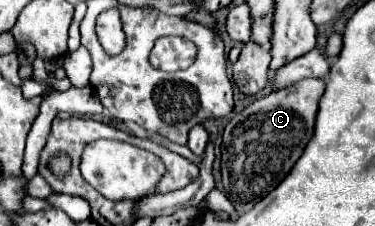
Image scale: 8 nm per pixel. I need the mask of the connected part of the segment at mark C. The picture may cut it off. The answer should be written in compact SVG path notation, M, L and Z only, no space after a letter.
M305 78L255 100L227 122L221 144L221 174L225 194L233 202L235 210L251 210L287 176L293 164L301 158L307 142L313 136L323 90L323 80Z

